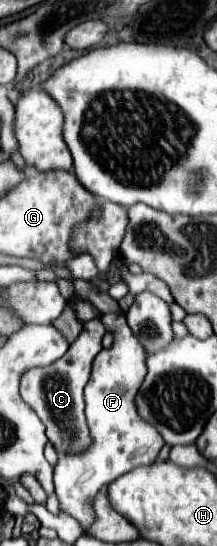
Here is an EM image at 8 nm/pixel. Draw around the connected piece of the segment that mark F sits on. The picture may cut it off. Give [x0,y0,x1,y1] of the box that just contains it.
[54,314,164,530]

